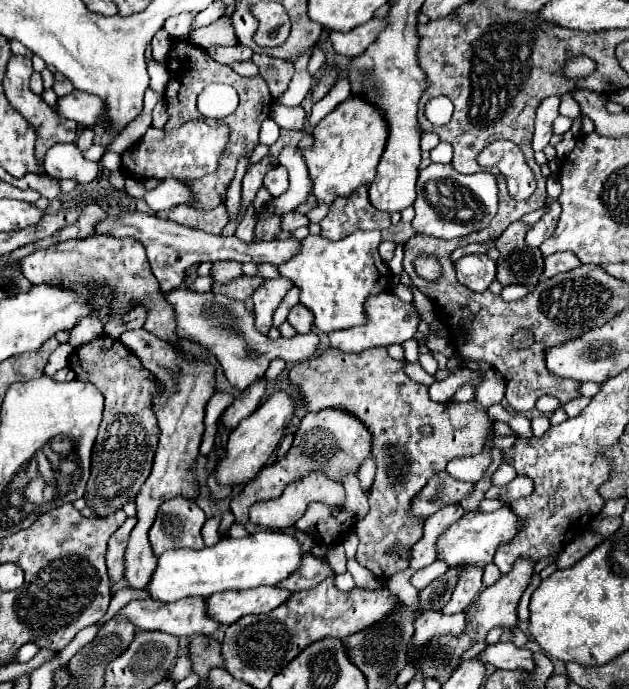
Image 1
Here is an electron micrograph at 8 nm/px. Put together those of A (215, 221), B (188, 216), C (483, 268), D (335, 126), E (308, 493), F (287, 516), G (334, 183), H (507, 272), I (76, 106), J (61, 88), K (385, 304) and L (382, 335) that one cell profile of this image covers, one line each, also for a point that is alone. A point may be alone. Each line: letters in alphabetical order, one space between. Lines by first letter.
A B
C
D G
E F
H
I
J
K L

